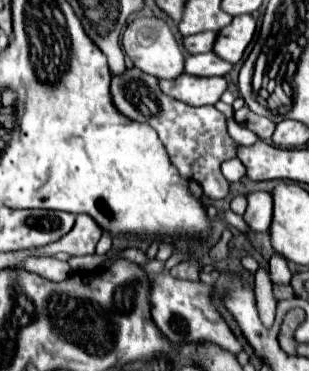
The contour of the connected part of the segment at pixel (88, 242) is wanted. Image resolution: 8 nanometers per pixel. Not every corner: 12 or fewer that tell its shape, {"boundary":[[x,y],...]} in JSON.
{"boundary":[[78,214],[74,228],[38,256],[94,254],[102,228]]}

